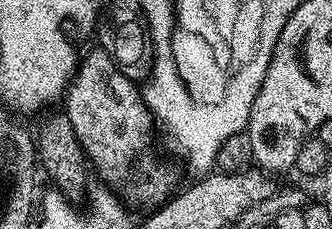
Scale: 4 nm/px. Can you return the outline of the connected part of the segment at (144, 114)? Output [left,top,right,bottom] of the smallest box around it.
[63,50,174,204]

